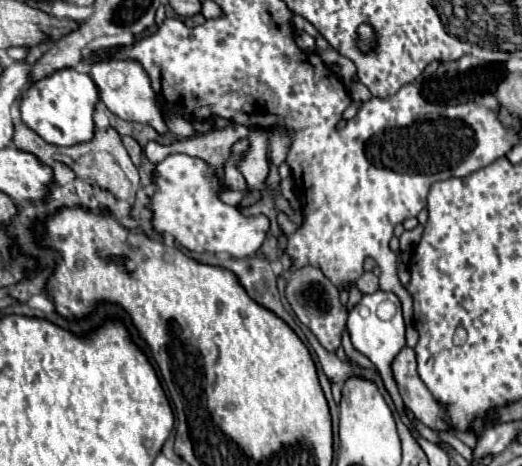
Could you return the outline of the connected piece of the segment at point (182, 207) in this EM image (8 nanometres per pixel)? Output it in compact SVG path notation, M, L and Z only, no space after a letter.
M167 155L165 157L165 161L161 161L161 163L157 163L157 167L155 167L155 183L157 183L157 187L159 187L159 193L155 193L153 197L151 197L151 209L153 209L153 227L155 227L155 231L159 231L161 235L165 235L165 233L169 233L169 235L173 235L175 237L175 241L177 243L181 243L183 247L187 247L189 251L197 251L197 253L229 253L229 255L233 255L233 257L249 257L249 255L253 255L253 253L257 253L259 251L259 247L263 245L263 241L265 241L265 235L267 235L267 231L270 229L270 221L264 215L257 216L245 216L241 211L237 211L237 207L231 207L231 205L225 205L219 197L217 197L217 191L227 191L227 189L223 189L221 185L219 185L219 179L215 177L215 171L203 161L203 159L199 159L199 157L189 157L189 155Z

